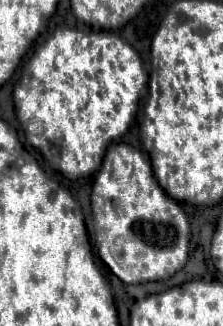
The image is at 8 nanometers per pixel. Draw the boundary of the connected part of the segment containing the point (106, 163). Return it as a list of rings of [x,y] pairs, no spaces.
[[[111,144],[92,186],[99,258],[125,284],[167,280],[189,258],[191,228],[181,204],[157,186],[151,162],[129,144]]]

